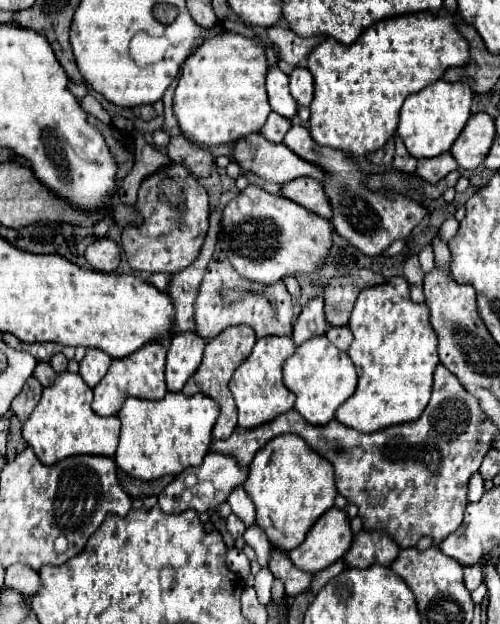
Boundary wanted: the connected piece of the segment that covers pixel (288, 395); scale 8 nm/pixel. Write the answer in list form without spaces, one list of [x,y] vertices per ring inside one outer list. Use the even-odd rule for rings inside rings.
[[[275,335],[261,337],[257,339],[253,353],[235,371],[229,389],[235,397],[239,409],[239,425],[243,429],[261,427],[261,423],[269,423],[269,419],[275,419],[277,415],[283,415],[285,411],[293,409],[295,395],[281,381],[281,367],[287,361],[287,357],[293,355],[293,351],[295,343],[291,337],[275,337]]]

